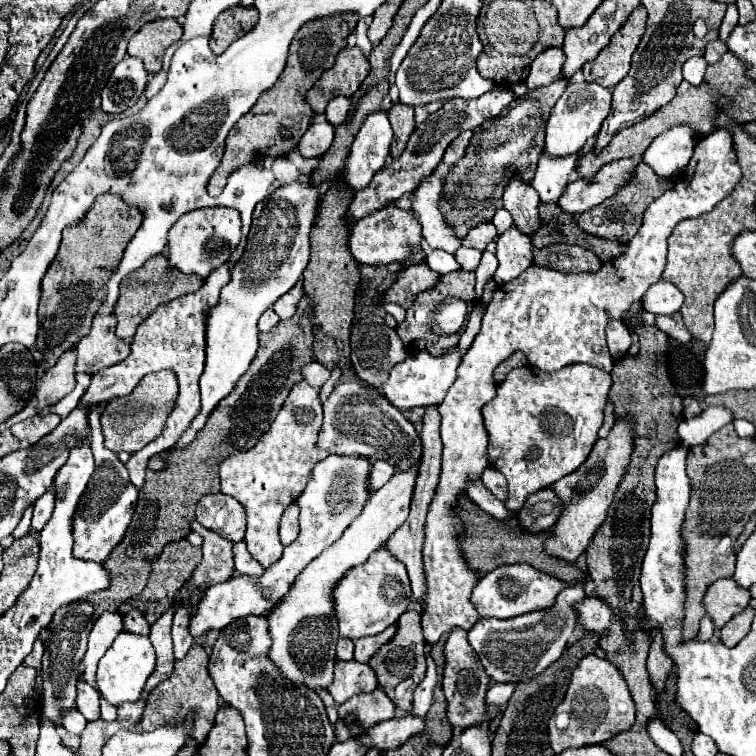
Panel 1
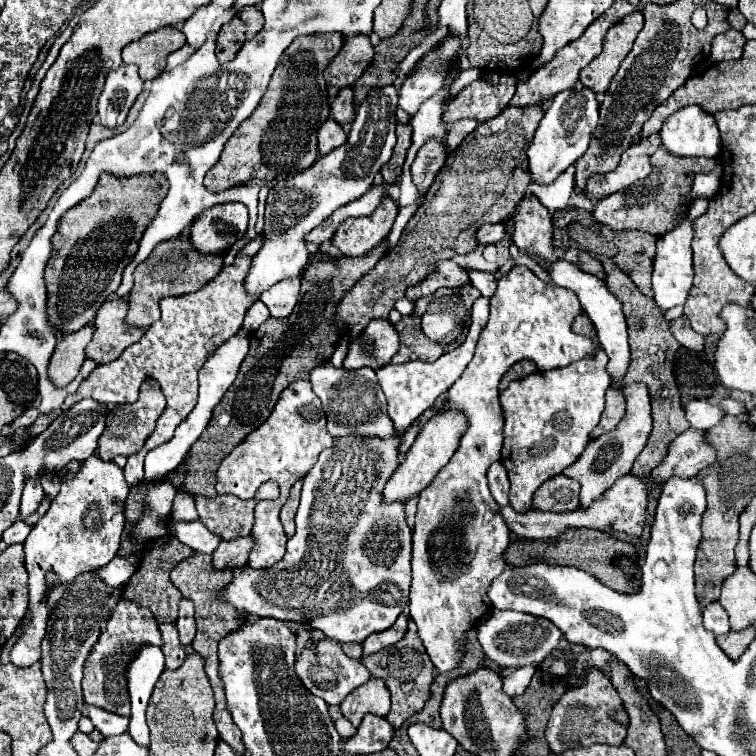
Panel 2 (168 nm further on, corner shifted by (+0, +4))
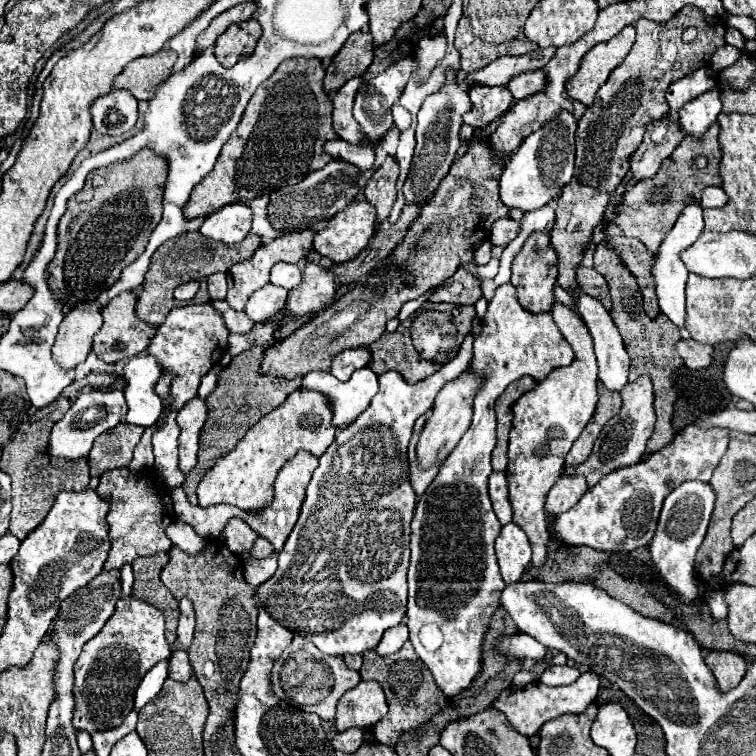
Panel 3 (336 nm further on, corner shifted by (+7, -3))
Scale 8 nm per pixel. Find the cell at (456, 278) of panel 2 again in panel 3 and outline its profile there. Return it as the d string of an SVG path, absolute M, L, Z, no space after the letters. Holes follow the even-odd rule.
M466 269L456 271L456 275L444 283L430 301L436 303L454 303L454 305L476 305L476 301L482 297L480 279L472 275Z

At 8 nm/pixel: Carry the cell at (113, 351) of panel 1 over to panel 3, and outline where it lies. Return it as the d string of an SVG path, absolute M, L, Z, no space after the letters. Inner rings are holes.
M128 291L128 293L120 293L118 297L114 297L104 309L102 309L102 317L104 317L104 325L102 329L94 335L94 353L98 355L98 359L102 359L104 363L116 363L120 359L130 359L138 353L142 353L148 347L148 341L152 339L152 335L156 335L158 325L146 323L142 319L136 317L134 307L136 307L136 299L138 295Z

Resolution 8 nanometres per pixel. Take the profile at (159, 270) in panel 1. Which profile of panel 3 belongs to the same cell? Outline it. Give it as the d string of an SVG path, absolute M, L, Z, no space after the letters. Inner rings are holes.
M190 231L184 235L178 235L178 239L166 241L164 245L160 245L156 249L156 253L152 255L152 265L150 271L146 273L144 279L144 289L138 293L138 303L136 303L136 315L148 323L164 323L166 315L170 309L176 307L184 307L188 303L208 303L210 295L208 295L208 285L206 285L206 277L212 273L228 273L228 269L234 263L242 263L244 259L250 259L256 251L256 247L262 245L262 239L254 233L250 233L244 241L236 243L236 245L226 245L226 243L212 243L212 239L204 239L204 235L200 235L200 231ZM190 279L198 279L200 281L200 291L192 301L176 301L174 299L174 289L182 283L188 283Z

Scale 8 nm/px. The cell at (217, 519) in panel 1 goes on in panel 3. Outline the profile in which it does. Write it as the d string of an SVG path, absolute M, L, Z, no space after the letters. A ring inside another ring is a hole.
M230 519L226 529L222 531L222 539L228 545L228 549L236 555L248 553L250 547L256 543L258 535L240 519Z

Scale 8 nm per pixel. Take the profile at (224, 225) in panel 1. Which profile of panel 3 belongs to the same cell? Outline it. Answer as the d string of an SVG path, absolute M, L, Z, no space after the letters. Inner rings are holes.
M230 203L208 215L200 227L200 233L214 241L228 245L240 243L252 227L252 209L244 203Z

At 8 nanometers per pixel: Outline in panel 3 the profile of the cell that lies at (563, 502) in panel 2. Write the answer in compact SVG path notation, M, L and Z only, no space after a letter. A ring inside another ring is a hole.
M582 475L560 477L558 483L550 489L550 493L546 497L546 513L560 515L560 513L568 511L570 507L574 507L580 501L580 497L584 495L586 489L588 489L588 483Z

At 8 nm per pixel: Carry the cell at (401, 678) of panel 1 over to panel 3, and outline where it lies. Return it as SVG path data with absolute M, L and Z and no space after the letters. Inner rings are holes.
M406 641L404 647L394 655L382 657L376 651L366 651L362 657L364 657L364 665L360 669L362 679L378 681L382 685L388 705L390 705L388 715L384 715L374 725L374 737L378 743L394 747L404 731L410 731L410 729L416 729L416 727L428 723L436 713L440 713L452 705L450 699L446 699L446 695L436 687L428 667L424 667L424 663L420 663L420 657L414 653L414 647L410 641Z

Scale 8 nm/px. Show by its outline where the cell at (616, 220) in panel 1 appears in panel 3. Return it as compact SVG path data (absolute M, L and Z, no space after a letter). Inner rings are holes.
M714 123L708 127L704 139L684 139L674 155L664 161L662 169L652 177L652 179L642 179L634 187L626 189L624 195L624 207L620 207L620 213L616 215L614 223L622 229L626 237L636 237L646 243L646 247L652 253L658 253L662 239L666 233L674 227L676 219L684 211L686 205L690 203L700 203L700 195L706 187L710 185L720 185L720 143L718 143L718 133L720 133L720 123ZM706 155L708 157L708 167L698 169L694 165L694 157Z

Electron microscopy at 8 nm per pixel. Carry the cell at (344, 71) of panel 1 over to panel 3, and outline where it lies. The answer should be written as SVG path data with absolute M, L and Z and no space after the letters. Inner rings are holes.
M364 31L352 33L326 69L326 77L324 77L326 93L340 89L352 77L364 75L372 63L372 51L374 51L374 45L372 45L370 33L364 33Z

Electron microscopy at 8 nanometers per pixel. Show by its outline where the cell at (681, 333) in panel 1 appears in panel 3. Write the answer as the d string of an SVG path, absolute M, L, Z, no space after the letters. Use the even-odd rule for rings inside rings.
M682 339L676 343L676 349L688 369L704 369L712 363L712 347L710 345L696 343L694 339L688 339L688 341Z

